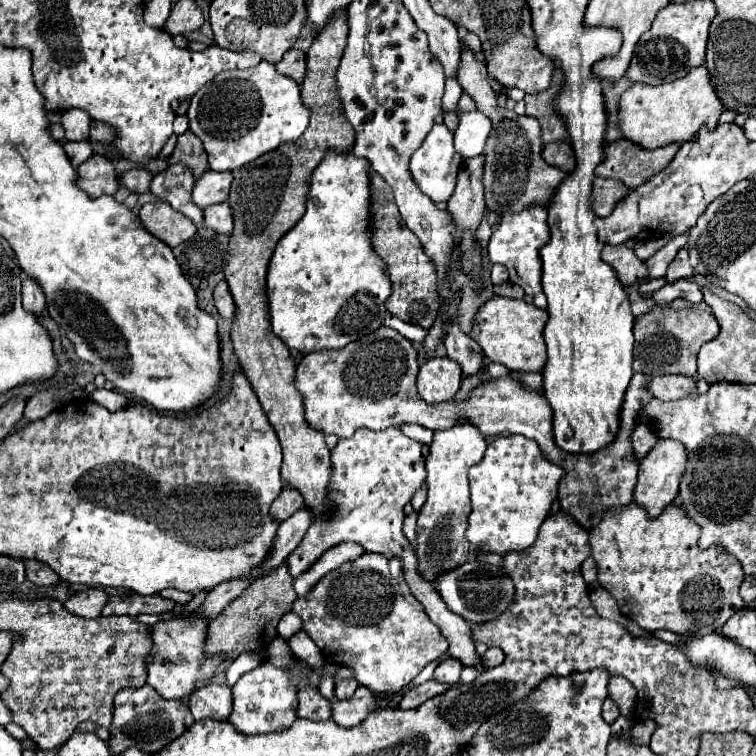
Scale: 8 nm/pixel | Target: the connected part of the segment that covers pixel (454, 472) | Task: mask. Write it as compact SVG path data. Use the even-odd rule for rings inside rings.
M460 423L444 431L434 431L430 455L426 459L428 499L418 513L416 529L418 573L426 581L434 581L434 577L438 577L440 573L464 565L470 557L470 545L468 539L464 537L470 513L468 469L484 457L486 445L488 445L486 437L470 423Z

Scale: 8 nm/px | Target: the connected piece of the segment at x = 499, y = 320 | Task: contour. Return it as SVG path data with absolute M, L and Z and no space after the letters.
M492 297L476 313L474 325L480 329L476 343L484 349L486 359L502 363L510 371L542 371L546 363L546 343L544 343L544 325L548 313L534 307L522 299Z

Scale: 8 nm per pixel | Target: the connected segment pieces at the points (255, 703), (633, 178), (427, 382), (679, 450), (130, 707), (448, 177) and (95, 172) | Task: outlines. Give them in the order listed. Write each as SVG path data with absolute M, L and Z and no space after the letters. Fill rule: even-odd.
M262 663L254 671L242 675L232 687L234 709L228 717L230 725L242 733L272 733L288 729L296 721L298 691L290 681L288 669L276 669L272 663Z
M626 139L604 147L604 161L596 167L596 177L622 181L628 189L640 187L644 181L660 173L676 155L680 145L672 143L654 151L646 151Z
M430 357L418 369L418 393L426 403L452 401L462 385L462 367L448 357Z
M660 439L656 447L640 461L638 467L638 483L634 487L634 501L636 505L644 507L650 517L658 517L664 507L668 507L678 495L678 483L682 479L686 465L686 449L682 443L672 439Z
M150 685L128 687L114 697L114 721L110 727L110 749L122 753L128 747L136 747L154 753L184 733L188 725L188 707L182 701L168 701L156 693Z
M434 125L432 131L426 135L422 147L412 155L410 173L412 173L414 183L420 187L420 191L424 195L428 195L434 203L440 203L440 201L448 201L448 197L452 197L460 165L462 165L462 157L454 149L452 133L444 125Z
M94 155L88 161L84 161L78 169L78 179L76 185L90 193L90 197L100 197L100 195L114 195L118 189L118 177L114 171L114 165L110 159Z

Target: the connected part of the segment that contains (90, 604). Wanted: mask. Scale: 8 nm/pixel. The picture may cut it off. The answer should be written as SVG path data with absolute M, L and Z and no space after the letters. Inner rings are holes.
M86 589L72 595L66 601L66 609L74 615L94 619L94 617L100 617L100 611L106 601L108 601L108 595L102 589Z

